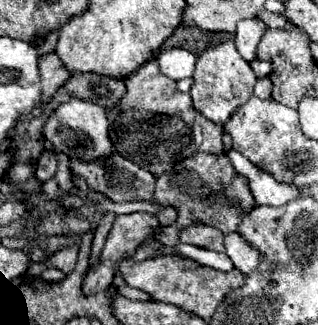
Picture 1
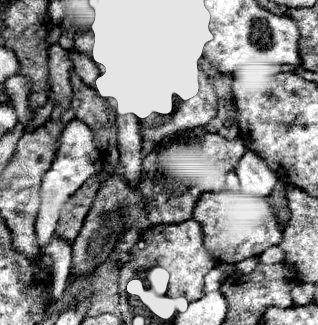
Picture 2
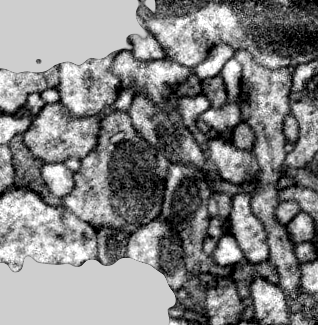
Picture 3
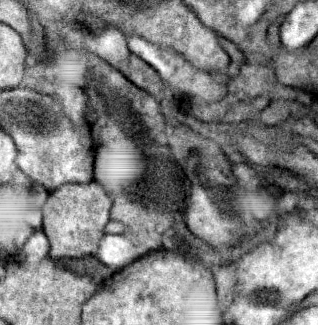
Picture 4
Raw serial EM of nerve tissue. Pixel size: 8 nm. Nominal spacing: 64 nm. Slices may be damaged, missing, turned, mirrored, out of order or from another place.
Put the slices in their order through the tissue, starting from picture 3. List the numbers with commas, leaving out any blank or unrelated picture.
3, 1, 4, 2

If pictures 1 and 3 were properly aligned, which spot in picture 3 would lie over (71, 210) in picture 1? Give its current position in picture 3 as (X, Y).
(236, 228)

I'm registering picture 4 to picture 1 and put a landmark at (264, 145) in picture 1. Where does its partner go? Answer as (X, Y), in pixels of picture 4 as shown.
(55, 141)

